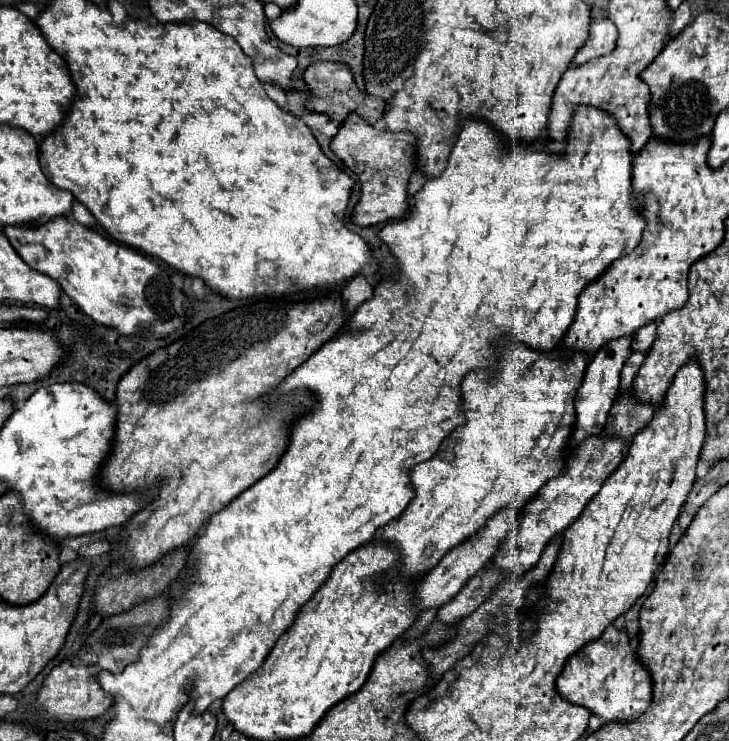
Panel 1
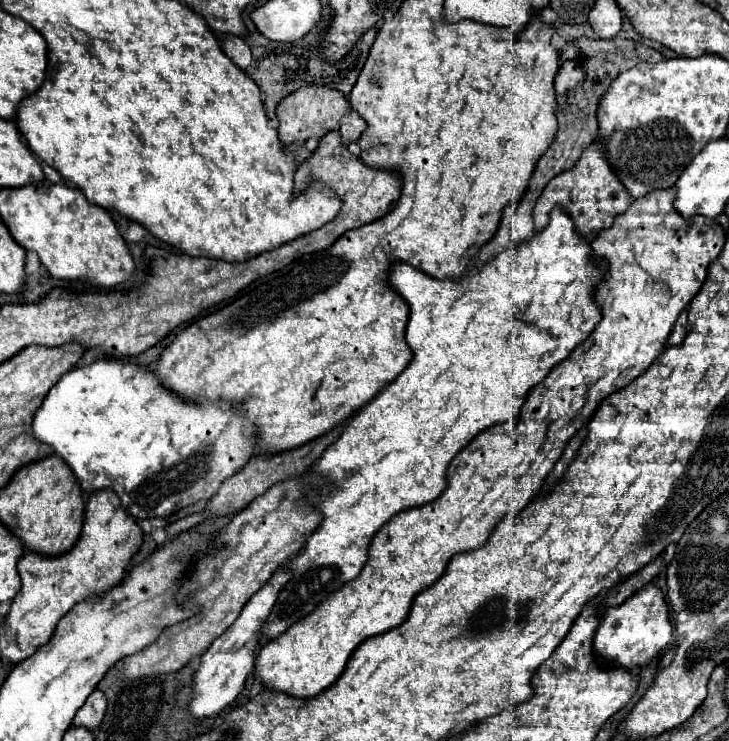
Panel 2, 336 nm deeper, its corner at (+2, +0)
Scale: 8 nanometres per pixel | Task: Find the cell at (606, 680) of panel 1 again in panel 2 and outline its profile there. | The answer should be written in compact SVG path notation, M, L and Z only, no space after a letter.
M651 582L641 590L637 590L621 606L609 608L603 614L595 634L595 650L605 660L635 670L647 664L653 656L657 656L671 642L671 634L673 634L673 626L669 620L669 606L665 602L661 588Z

